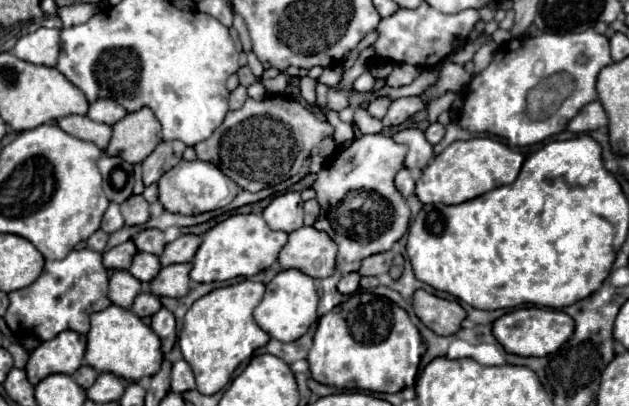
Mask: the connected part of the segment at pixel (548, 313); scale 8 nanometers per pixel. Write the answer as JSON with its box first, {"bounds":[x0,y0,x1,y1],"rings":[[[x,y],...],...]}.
{"bounds":[494,308,574,356],"rings":[[[518,308],[494,322],[494,336],[508,354],[516,356],[548,356],[554,354],[574,332],[574,320],[562,310],[548,308]]]}

